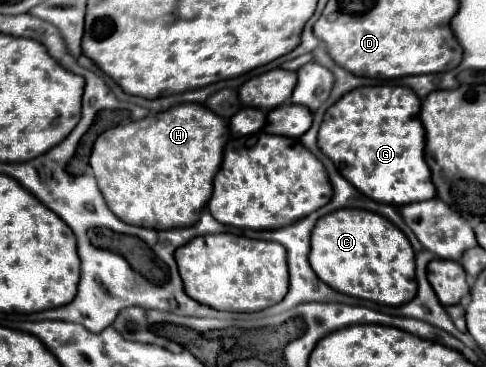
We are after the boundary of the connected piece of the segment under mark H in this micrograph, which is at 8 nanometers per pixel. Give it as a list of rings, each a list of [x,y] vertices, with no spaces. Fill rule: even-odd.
[[[179,104],[165,112],[149,114],[143,120],[105,130],[93,144],[93,174],[107,206],[123,222],[153,230],[189,226],[199,220],[201,210],[211,198],[213,178],[219,170],[227,140],[229,126],[225,120],[221,120],[221,116],[209,112],[205,104]]]

